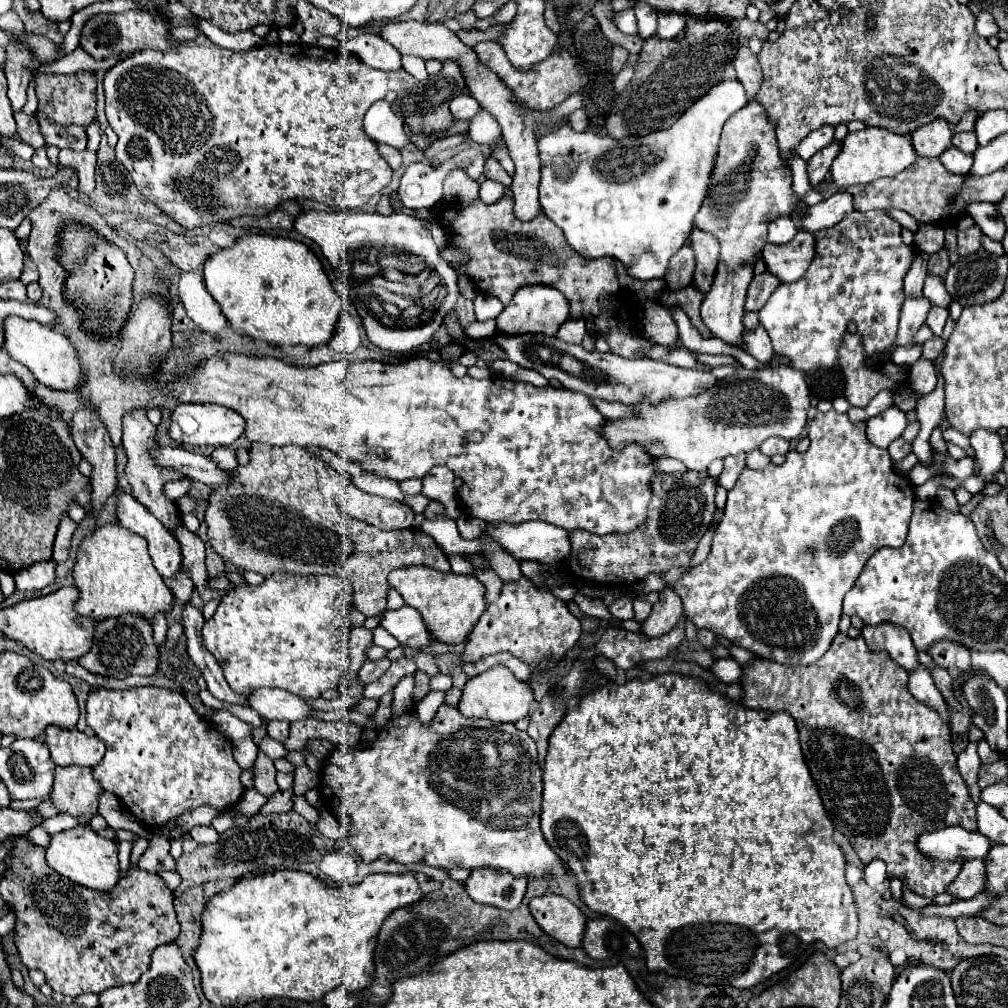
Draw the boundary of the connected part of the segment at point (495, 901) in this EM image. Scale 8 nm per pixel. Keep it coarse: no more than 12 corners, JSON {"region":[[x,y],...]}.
{"region":[[478,868],[464,886],[478,904],[514,910],[526,878]]}

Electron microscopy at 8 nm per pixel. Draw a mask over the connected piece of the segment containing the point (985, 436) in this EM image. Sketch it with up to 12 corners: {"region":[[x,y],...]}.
{"region":[[976,430],[976,450],[978,474],[962,482],[970,494],[994,482],[1006,454],[996,432]]}

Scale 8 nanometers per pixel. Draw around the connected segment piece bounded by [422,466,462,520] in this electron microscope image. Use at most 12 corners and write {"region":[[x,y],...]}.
{"region":[[432,468],[422,478],[422,494],[444,504],[448,516],[462,510],[454,474]]}

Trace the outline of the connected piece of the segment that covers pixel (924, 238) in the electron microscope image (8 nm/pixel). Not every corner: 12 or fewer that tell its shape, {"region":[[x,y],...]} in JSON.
{"region":[[920,224],[914,233],[918,249],[929,255],[944,247],[939,224]]}

